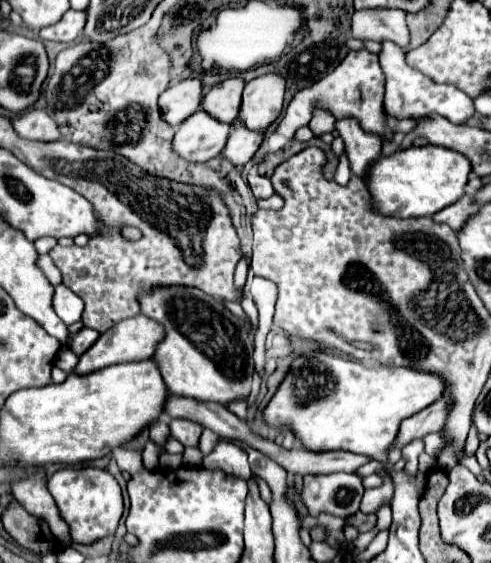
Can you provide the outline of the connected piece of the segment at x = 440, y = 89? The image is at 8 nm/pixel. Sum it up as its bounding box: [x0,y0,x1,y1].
[378,41,474,125]

